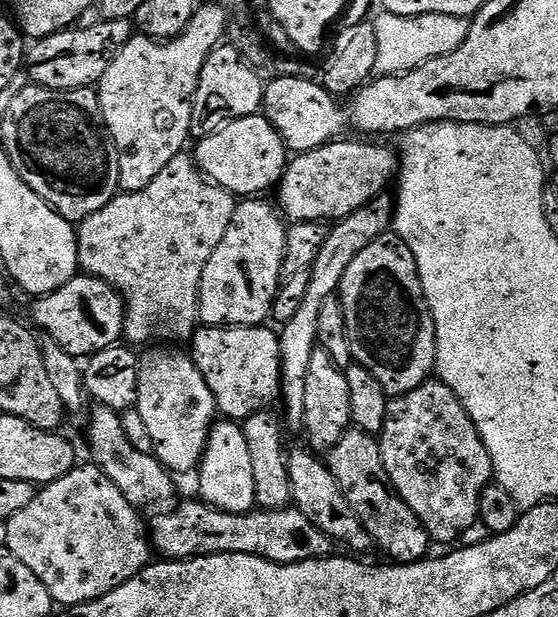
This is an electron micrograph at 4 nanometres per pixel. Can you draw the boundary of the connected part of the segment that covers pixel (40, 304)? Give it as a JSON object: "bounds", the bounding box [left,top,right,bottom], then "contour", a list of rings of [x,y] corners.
{"bounds":[29,273,125,361],"contour":[[[79,273],[67,285],[55,289],[55,293],[34,298],[29,315],[36,330],[46,330],[58,341],[60,348],[78,361],[99,353],[108,347],[116,347],[125,334],[125,303],[114,287],[94,275]]]}

